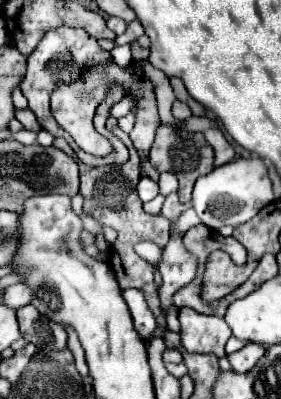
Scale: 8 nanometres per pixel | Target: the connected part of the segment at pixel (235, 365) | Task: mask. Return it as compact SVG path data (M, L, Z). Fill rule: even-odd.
M246 343L240 351L228 355L228 359L230 359L230 365L232 365L232 369L234 369L236 373L246 373L246 371L250 371L250 369L260 361L262 355L264 355L262 345Z

